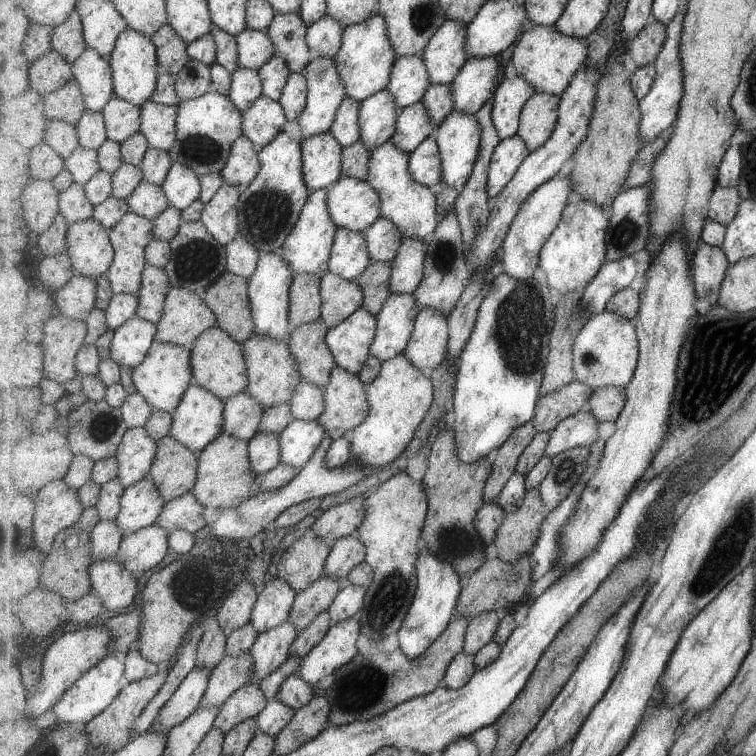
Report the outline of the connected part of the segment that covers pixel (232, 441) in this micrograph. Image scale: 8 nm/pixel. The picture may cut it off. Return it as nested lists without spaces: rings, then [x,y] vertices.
[[[223,432],[199,453],[198,479],[192,492],[205,507],[215,510],[239,508],[260,493],[255,490],[259,476],[255,469],[252,470],[249,445],[250,441]]]

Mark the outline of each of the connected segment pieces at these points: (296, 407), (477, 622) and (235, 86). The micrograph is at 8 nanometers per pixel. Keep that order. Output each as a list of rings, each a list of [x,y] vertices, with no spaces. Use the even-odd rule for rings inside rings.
[[[301,381],[290,400],[294,417],[306,421],[318,420],[326,409],[324,394],[325,391],[320,386],[309,381]]]
[[[495,611],[483,613],[469,620],[464,652],[476,657],[484,646],[494,640],[501,618]]]
[[[239,68],[232,73],[232,89],[229,96],[242,110],[249,110],[264,94],[264,84],[257,69]]]

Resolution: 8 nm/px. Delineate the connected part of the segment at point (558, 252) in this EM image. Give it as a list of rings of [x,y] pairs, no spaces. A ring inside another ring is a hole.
[[[591,201],[569,204],[560,225],[540,252],[540,268],[546,273],[547,284],[555,293],[582,293],[600,273],[608,258],[610,211]]]

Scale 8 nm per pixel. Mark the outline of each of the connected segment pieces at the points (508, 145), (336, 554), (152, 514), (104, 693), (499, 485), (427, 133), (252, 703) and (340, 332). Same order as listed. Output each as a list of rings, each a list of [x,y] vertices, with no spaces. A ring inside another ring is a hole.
[[[517,134],[502,139],[495,147],[488,174],[488,193],[497,196],[516,176],[530,150],[525,139]]]
[[[348,536],[338,540],[325,563],[324,574],[346,583],[352,570],[366,560],[365,543],[357,536]]]
[[[148,476],[126,488],[122,496],[122,509],[116,521],[123,534],[130,535],[157,524],[167,504],[156,482]]]
[[[109,655],[94,666],[85,676],[82,676],[67,692],[61,696],[54,706],[53,712],[59,723],[77,723],[86,726],[96,716],[99,716],[121,694],[126,685],[126,664]]]
[[[531,420],[527,424],[517,427],[509,440],[494,453],[492,476],[484,490],[484,499],[487,503],[497,500],[509,479],[516,473],[516,466],[521,455],[533,442],[537,433],[538,430]]]
[[[421,101],[401,110],[392,141],[402,151],[411,154],[432,136],[437,127],[426,104]]]
[[[253,682],[247,683],[220,706],[215,728],[221,729],[226,735],[242,722],[257,718],[268,704],[269,700],[261,687]]]
[[[363,306],[345,322],[331,328],[326,341],[336,363],[359,375],[372,356],[372,344],[376,340],[378,326],[376,315]]]

